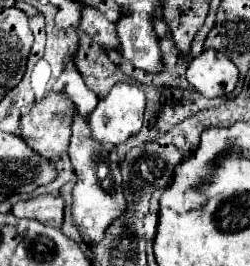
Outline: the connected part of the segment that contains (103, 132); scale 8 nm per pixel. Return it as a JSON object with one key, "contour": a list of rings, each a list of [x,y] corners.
{"contour":[[[116,83],[108,97],[98,101],[88,119],[92,131],[90,137],[106,147],[124,143],[128,137],[140,131],[144,105],[146,95],[138,85]]]}

